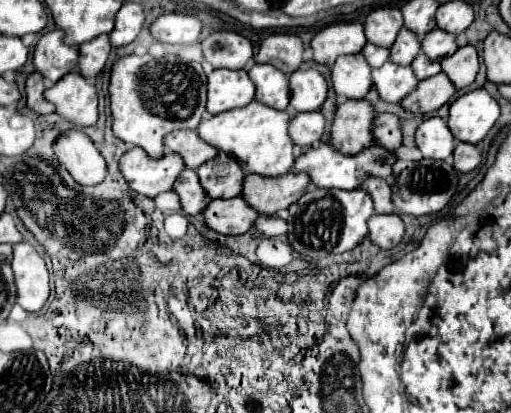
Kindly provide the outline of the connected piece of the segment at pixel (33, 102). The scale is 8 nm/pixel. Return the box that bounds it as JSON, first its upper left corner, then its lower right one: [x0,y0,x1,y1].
[26,71,56,115]

